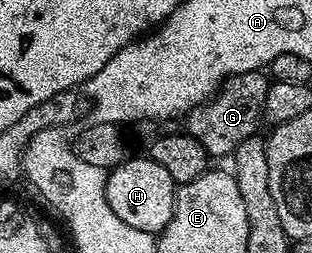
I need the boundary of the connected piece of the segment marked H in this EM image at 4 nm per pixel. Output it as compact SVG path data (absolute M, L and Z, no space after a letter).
M131 157L123 165L112 168L105 180L107 205L111 205L115 217L119 217L119 221L127 221L127 225L132 225L134 229L154 233L160 233L171 221L177 188L178 184L173 182L171 173L148 157Z

